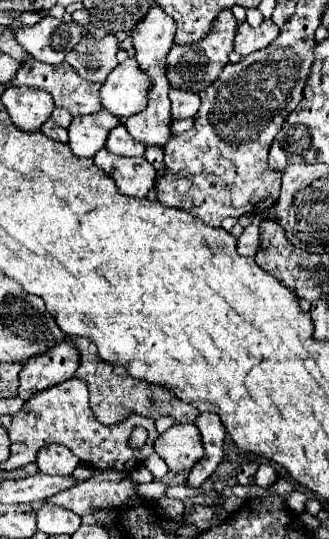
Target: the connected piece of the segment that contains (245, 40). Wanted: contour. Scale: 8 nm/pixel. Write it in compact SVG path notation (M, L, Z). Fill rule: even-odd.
M266 19L260 27L250 27L246 21L240 21L234 39L234 51L240 55L250 55L270 45L278 33L280 29L272 19Z

